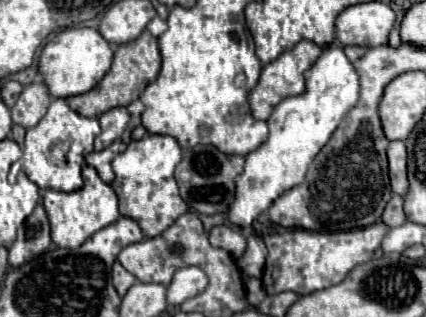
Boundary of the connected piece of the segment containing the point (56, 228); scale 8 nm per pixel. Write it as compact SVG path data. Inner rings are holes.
M84 166L84 186L74 192L56 192L56 190L44 190L42 204L46 208L48 220L50 220L50 236L52 242L60 248L78 248L86 238L90 238L94 232L102 230L108 224L114 224L118 214L118 198L110 184L102 182L94 168Z

